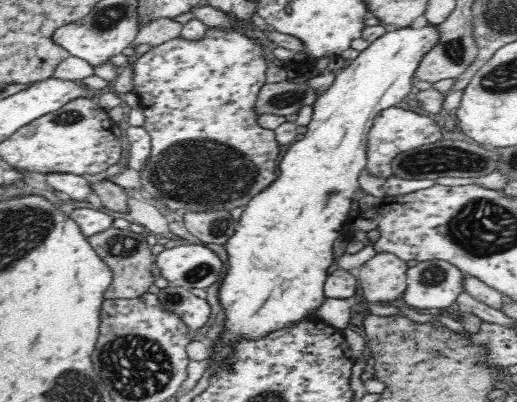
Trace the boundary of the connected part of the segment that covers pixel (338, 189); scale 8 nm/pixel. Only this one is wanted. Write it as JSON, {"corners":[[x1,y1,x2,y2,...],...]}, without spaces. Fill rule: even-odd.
{"corners":[[429,21,424,28,415,29,409,25,389,29,366,49,359,51,359,56,351,61,351,65,341,69,329,89,314,101,312,118,303,139,287,149,280,159,276,179,249,201,239,221,235,222,233,235,224,243,229,270,219,287,219,301,225,318,219,339,211,347,211,359,217,368,227,367,227,357,233,353,233,343,237,343,239,337,257,341,271,331,318,319,317,309,326,299,324,283,328,276,327,269,334,261,333,243,335,239,345,236,352,199,359,189,359,176,367,163,369,130,380,111,397,105,407,97,420,62,437,41,438,26,431,25]]}

